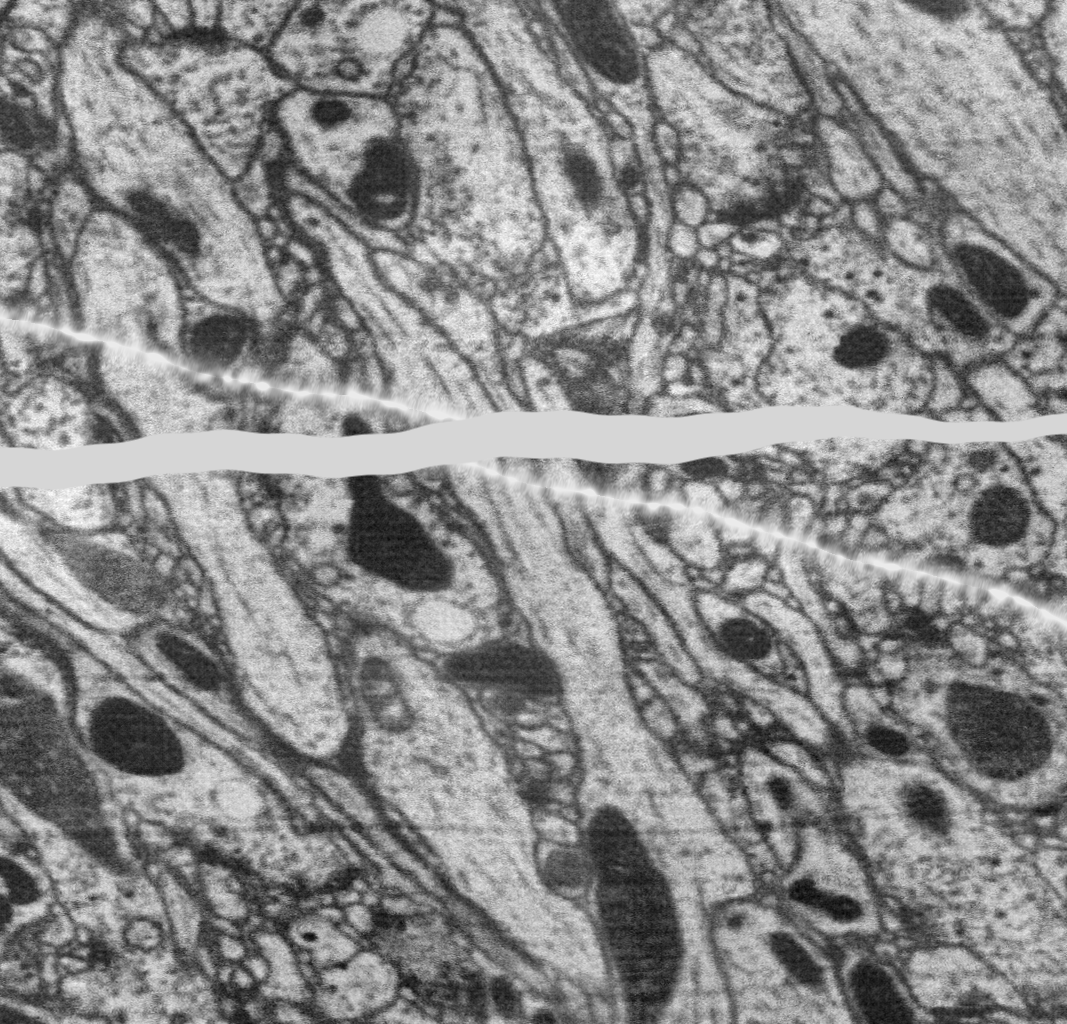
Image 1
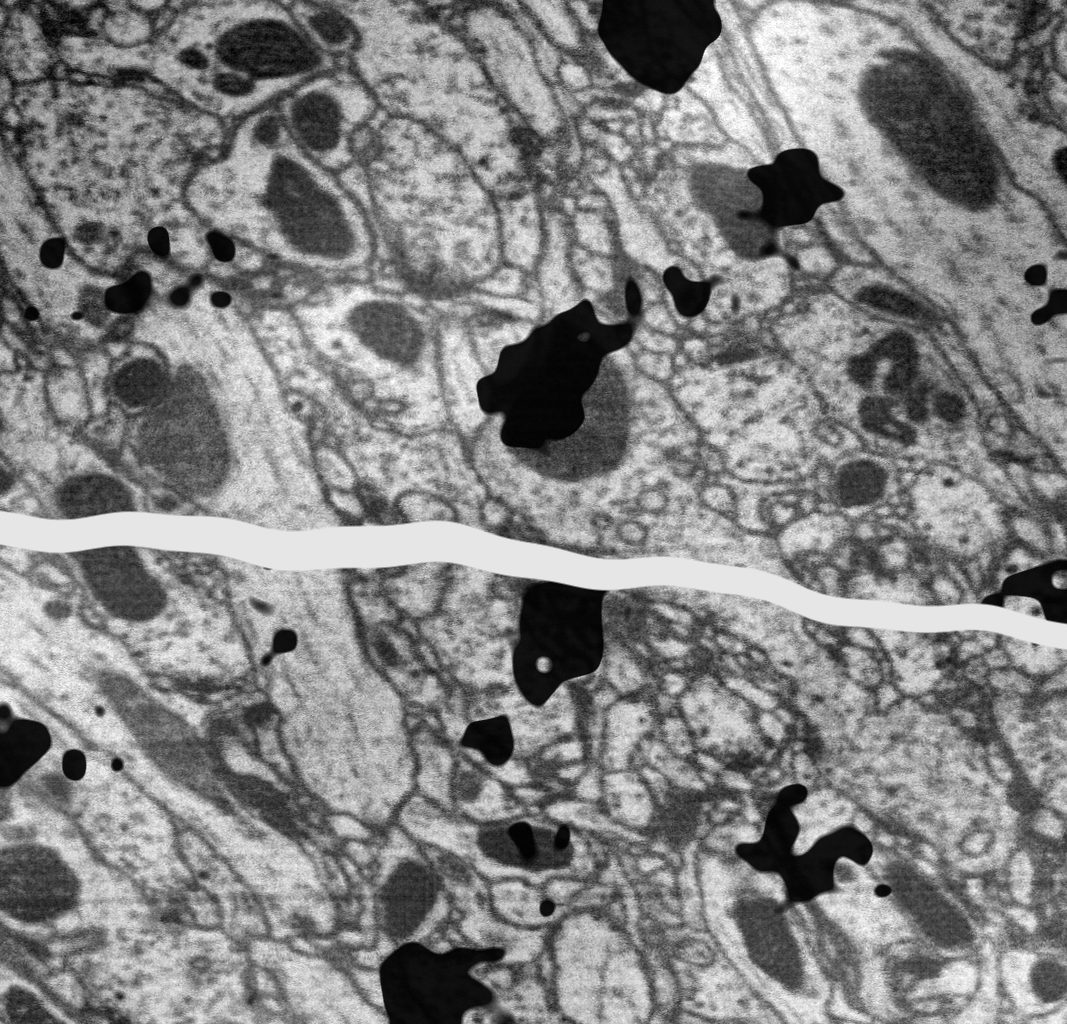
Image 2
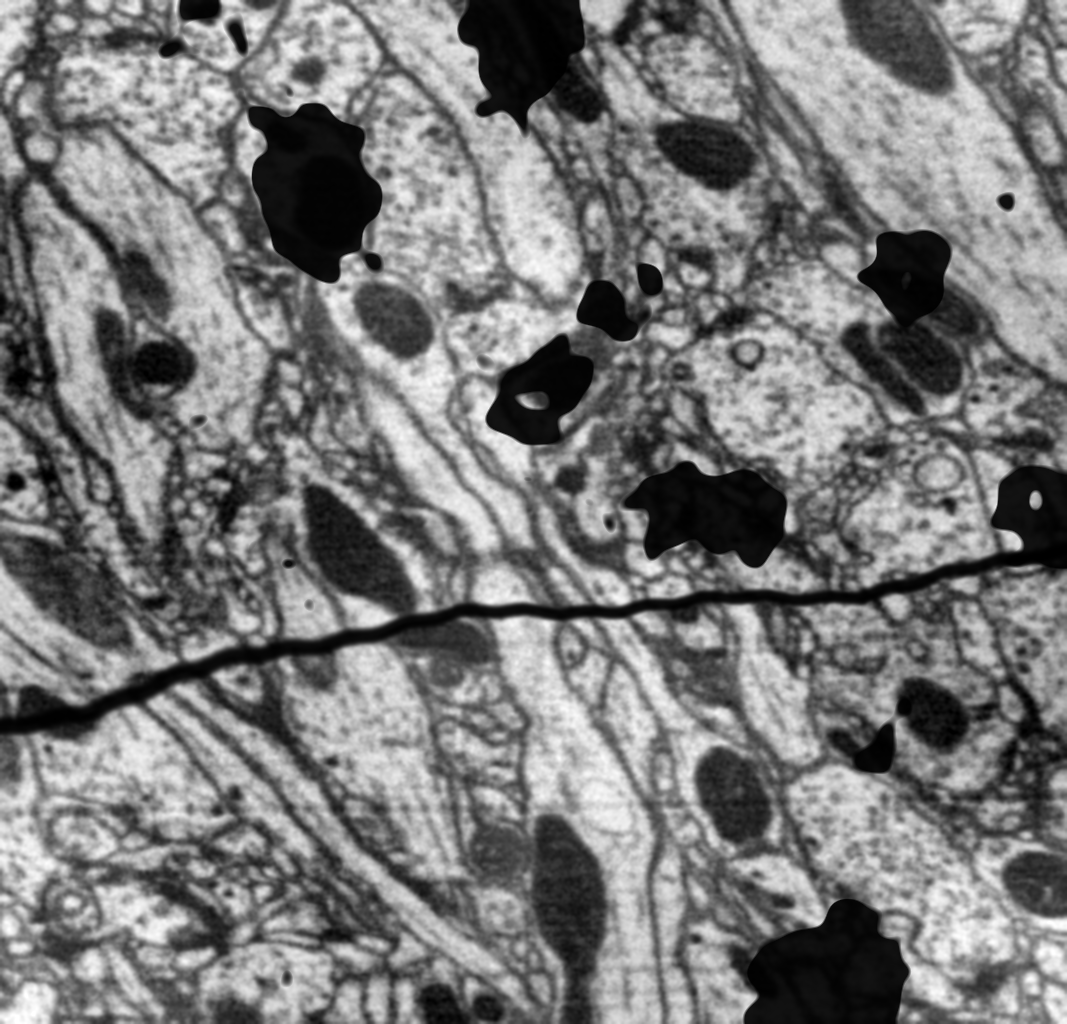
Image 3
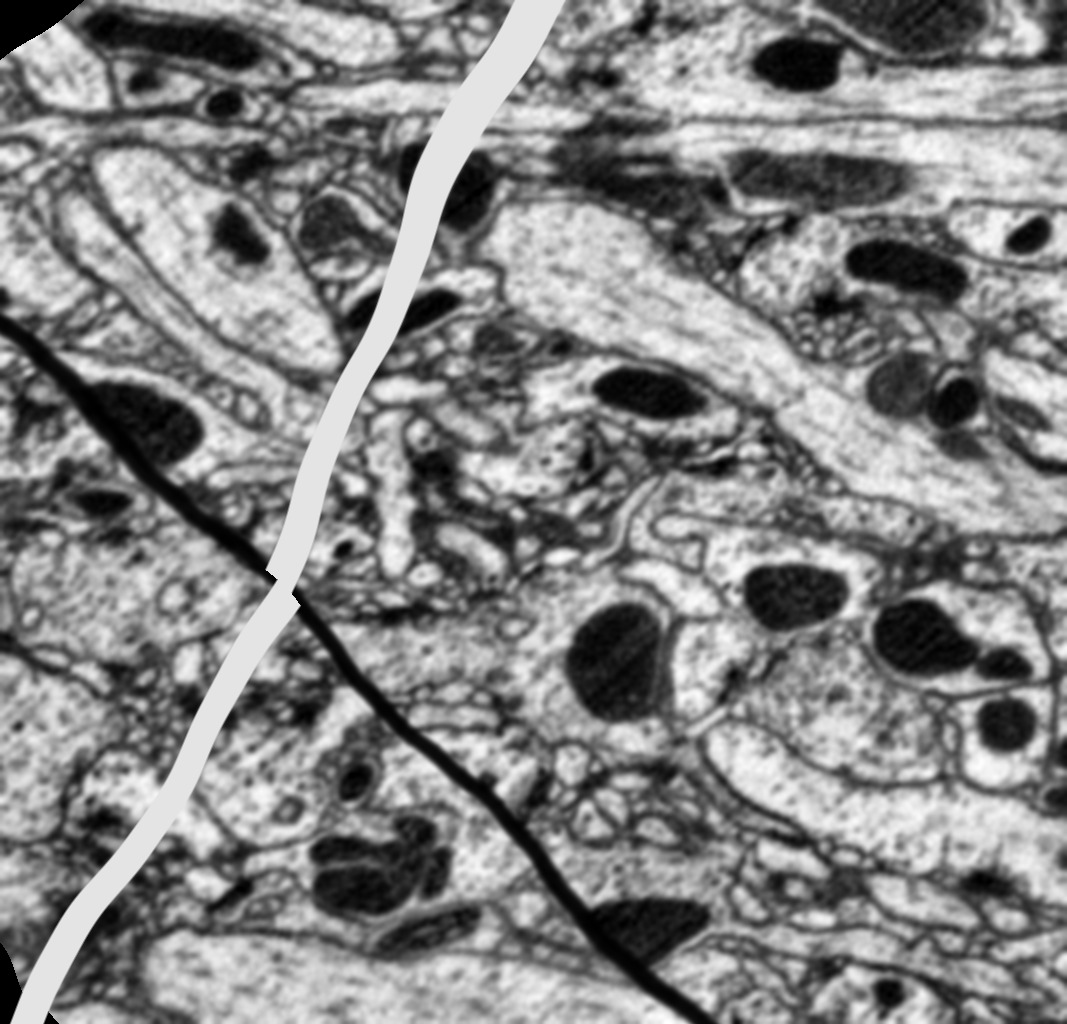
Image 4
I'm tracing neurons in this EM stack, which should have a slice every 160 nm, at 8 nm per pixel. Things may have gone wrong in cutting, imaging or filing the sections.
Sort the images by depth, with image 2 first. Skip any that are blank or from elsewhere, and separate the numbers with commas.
2, 4, 3, 1

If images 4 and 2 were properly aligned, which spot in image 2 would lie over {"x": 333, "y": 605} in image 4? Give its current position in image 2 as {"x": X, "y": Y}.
{"x": 739, "y": 672}

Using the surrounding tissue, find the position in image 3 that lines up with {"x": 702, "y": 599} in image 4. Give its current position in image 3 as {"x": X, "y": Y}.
{"x": 463, "y": 366}

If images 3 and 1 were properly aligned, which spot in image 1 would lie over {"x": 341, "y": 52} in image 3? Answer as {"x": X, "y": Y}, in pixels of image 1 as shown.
{"x": 382, "y": 14}

